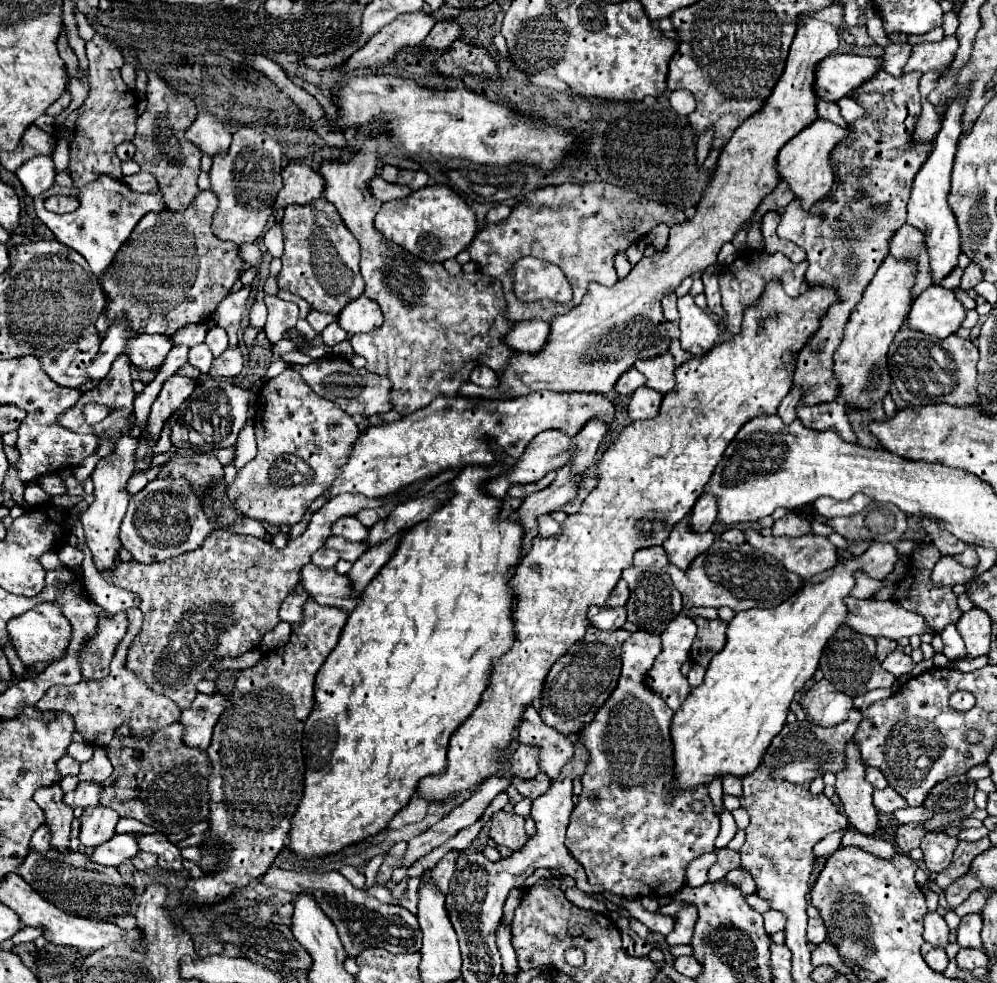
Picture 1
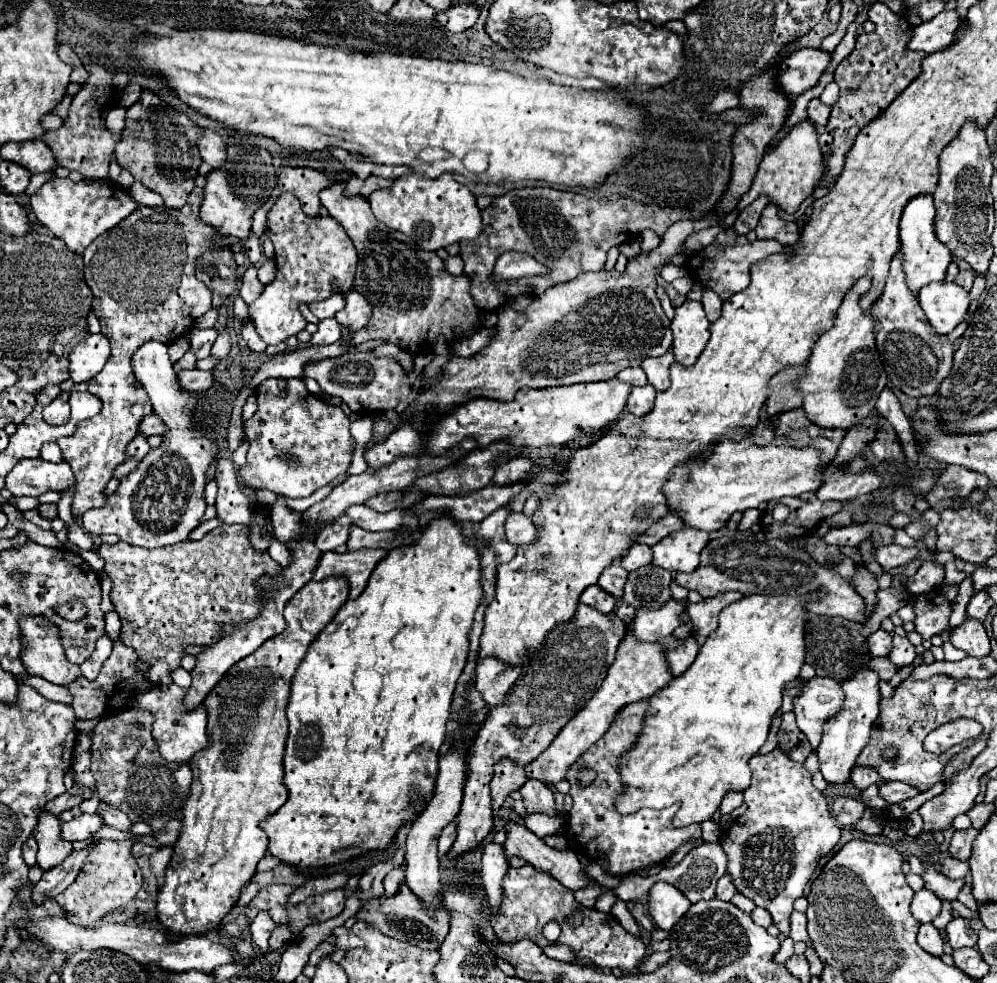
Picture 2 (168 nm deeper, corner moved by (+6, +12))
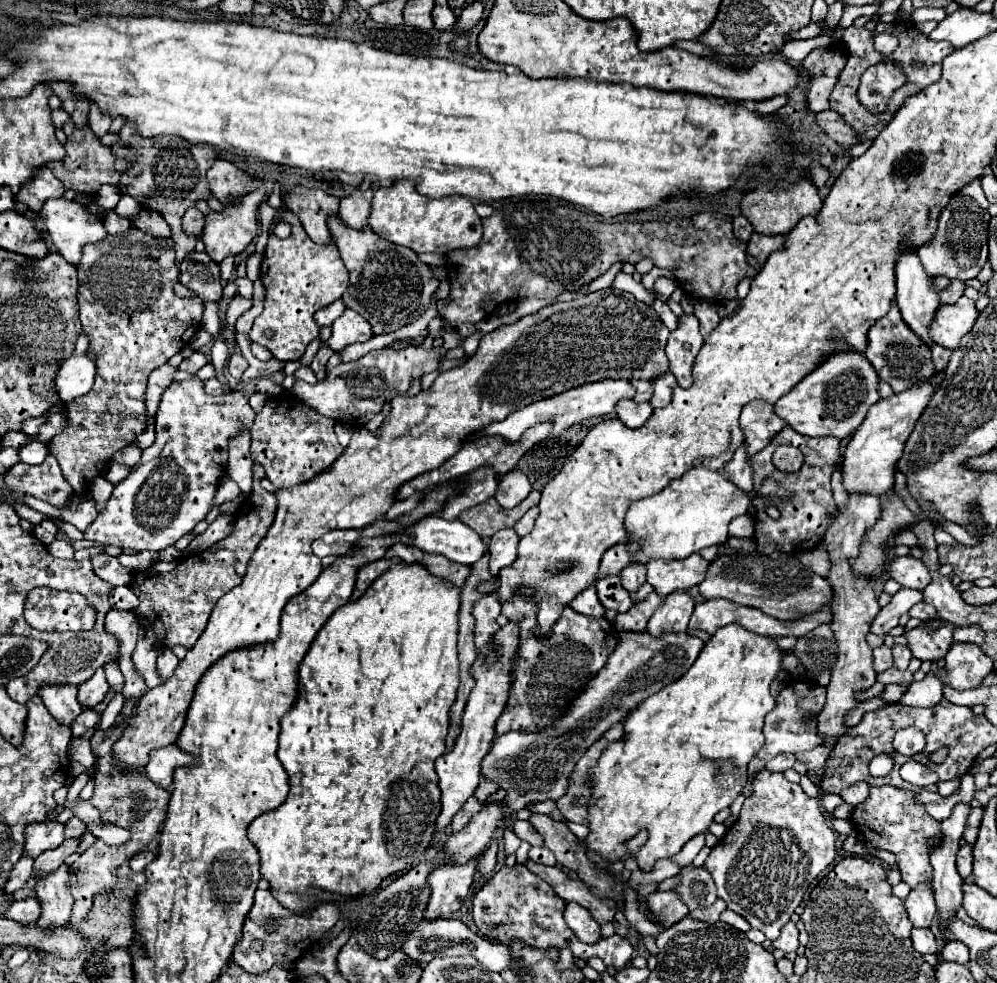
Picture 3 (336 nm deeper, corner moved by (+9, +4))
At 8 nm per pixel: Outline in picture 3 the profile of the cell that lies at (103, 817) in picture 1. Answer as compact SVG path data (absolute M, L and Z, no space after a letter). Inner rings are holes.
M71 838L71 840L65 840L59 848L43 852L41 856L37 856L35 862L33 862L33 874L31 874L31 878L37 880L37 876L45 876L45 874L57 870L65 862L65 858L77 850L77 844L79 844L79 840Z

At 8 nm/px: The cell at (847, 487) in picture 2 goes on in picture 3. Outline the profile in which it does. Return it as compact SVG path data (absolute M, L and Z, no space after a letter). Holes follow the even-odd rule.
M935 372L933 380L925 380L925 384L917 384L917 388L909 388L909 392L891 394L889 398L881 398L873 408L869 408L863 424L853 432L853 438L845 450L843 462L843 484L847 492L871 492L881 496L889 492L895 484L895 464L903 454L903 446L909 434L915 428L921 412L929 404L935 386L941 384L943 372Z

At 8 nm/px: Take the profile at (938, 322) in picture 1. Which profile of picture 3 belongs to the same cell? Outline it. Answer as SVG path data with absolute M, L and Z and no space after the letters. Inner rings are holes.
M961 296L951 306L939 306L929 334L933 336L935 344L957 350L961 346L961 338L973 328L977 316L979 310L975 308L975 302Z

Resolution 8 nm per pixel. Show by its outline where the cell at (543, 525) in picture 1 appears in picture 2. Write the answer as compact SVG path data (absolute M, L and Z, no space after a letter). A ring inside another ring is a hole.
M512 512L506 520L506 538L512 544L526 544L536 538L536 524L524 512Z

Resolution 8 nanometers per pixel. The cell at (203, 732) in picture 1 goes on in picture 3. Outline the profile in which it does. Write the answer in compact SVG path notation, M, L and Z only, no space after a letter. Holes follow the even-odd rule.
M177 744L153 750L149 754L149 764L145 768L145 774L149 776L149 780L153 780L157 786L161 788L169 788L173 784L173 770L183 766L183 764L191 764L193 756L185 754L183 750L179 750Z

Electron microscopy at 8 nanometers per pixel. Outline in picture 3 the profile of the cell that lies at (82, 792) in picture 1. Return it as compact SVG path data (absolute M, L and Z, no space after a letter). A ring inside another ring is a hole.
M53 820L41 822L41 824L29 824L25 828L25 856L29 858L37 858L41 852L45 850L53 850L59 848L63 838L63 830L65 826Z

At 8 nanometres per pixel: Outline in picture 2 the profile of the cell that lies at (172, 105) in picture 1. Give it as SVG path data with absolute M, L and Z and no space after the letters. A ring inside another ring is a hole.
M144 90L140 100L126 112L126 126L116 144L116 160L122 168L128 168L136 180L158 192L168 208L182 208L194 188L194 178L198 176L198 166L202 162L196 148L200 134L202 128L186 114L170 110L158 94Z

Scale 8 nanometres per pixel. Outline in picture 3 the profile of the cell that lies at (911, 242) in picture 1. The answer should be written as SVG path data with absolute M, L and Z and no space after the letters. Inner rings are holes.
M891 306L891 310L869 328L869 346L865 358L871 362L879 378L885 380L897 394L911 388L919 380L931 378L935 372L931 362L931 348L925 348L925 344L921 344L921 340L913 336L913 332L905 326L897 306Z

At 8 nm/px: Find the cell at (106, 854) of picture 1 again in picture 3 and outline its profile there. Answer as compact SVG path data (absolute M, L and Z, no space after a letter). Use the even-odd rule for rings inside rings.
M27 898L27 900L13 902L3 912L5 918L9 918L13 922L19 922L19 924L33 924L33 922L37 922L39 914L41 914L41 904L37 902L37 898Z

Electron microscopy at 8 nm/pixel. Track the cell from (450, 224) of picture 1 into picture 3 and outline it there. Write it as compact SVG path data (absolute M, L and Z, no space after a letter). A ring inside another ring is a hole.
M397 180L389 188L379 188L373 196L373 208L369 224L375 234L383 236L393 244L407 246L419 252L437 252L447 254L457 248L477 246L483 236L481 218L477 216L473 202L465 196L445 196L445 198L427 198L421 196L411 180Z

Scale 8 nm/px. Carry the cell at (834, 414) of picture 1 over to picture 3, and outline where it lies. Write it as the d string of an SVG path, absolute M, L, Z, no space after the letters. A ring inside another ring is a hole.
M785 426L761 452L757 452L753 456L753 486L757 488L757 484L761 484L761 480L765 480L765 476L773 476L777 480L777 484L785 484L785 490L789 492L789 500L775 500L775 502L757 500L757 504L755 504L755 508L757 508L755 542L759 546L759 552L769 554L769 552L773 552L773 548L779 548L789 554L799 554L799 552L813 550L819 546L819 542L823 540L823 534L827 530L831 510L835 510L835 500L831 494L831 474L837 466L837 458L839 458L839 440L833 440L833 436L813 440L809 436L801 436L801 434L793 432L793 428L789 428L789 426ZM781 444L797 446L803 452L805 460L797 474L783 474L773 466L771 456L775 452L775 446L781 446ZM767 504L775 504L781 510L779 520L771 520L765 514Z

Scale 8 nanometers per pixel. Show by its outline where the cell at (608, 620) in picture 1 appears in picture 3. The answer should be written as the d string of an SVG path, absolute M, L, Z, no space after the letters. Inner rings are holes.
M589 586L585 588L585 592L579 592L573 600L571 600L571 608L579 614L585 614L585 616L591 616L591 618L601 618L605 614L605 608L601 606L599 598L597 598L597 592L595 592L595 586Z

